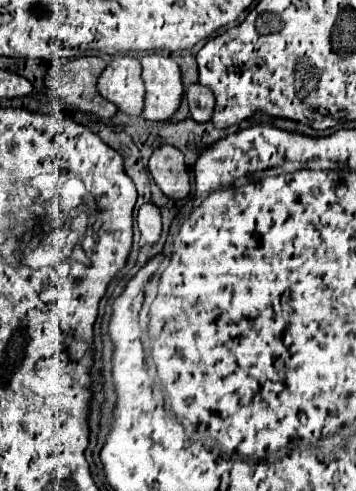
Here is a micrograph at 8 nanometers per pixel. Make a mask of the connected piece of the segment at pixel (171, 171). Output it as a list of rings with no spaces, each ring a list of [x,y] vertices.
[[[170,144],[158,146],[150,156],[150,174],[158,188],[174,200],[186,198],[190,192],[190,180],[184,164],[184,154]]]

